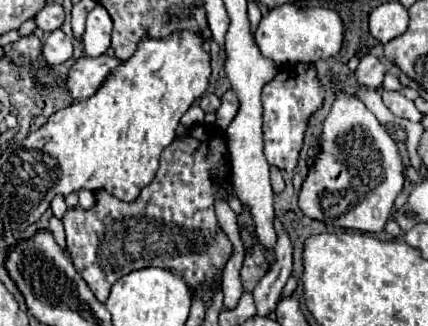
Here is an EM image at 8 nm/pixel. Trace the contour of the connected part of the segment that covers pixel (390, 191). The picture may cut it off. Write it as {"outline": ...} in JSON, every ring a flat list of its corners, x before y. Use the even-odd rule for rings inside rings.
{"outline":[[338,92,318,142,320,150,298,194,300,210,328,226,380,232,404,186,404,166,396,142,360,100,344,92]]}

